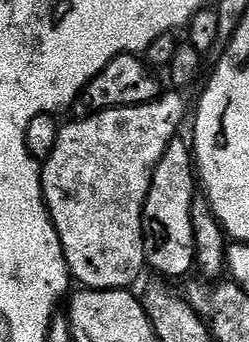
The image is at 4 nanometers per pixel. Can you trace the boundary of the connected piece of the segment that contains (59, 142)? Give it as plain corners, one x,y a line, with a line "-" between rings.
169,90
163,91
158,99
150,104
137,104
131,108
109,108
103,112
96,112
92,116
83,116
81,118
71,119
71,124
63,123
58,129
58,137
56,138
56,150
52,150
52,154
41,165
42,169
42,196
46,200
46,209
50,211
50,221
54,223
56,234
60,238
60,246
64,250
64,258
66,265
70,271
71,277
75,281
78,280
83,289
93,290
95,292
116,292
119,290
129,289
130,284
134,284
141,274
142,268
147,267
146,255
144,254
144,234
142,233
142,215
144,214
144,202
148,198
148,190
152,186
152,174
156,170
156,166
160,162
160,158
164,158
164,154
168,150
171,140
179,135
178,127
182,123
187,123
188,108
186,112
186,100
181,91

